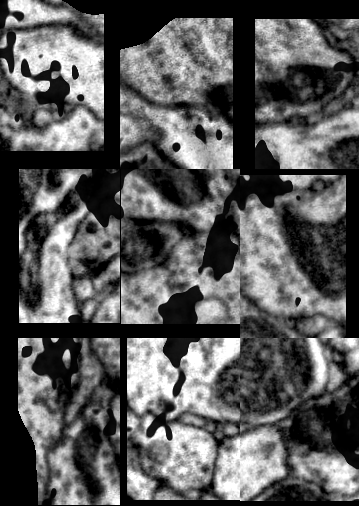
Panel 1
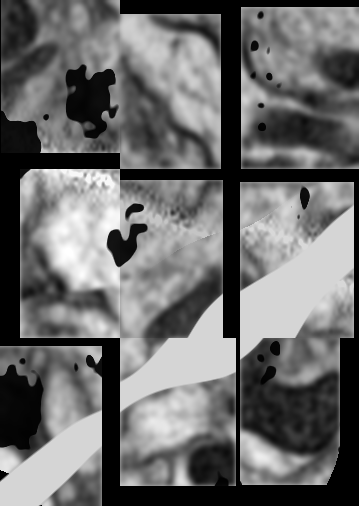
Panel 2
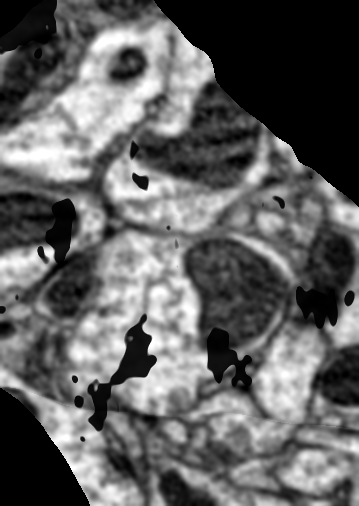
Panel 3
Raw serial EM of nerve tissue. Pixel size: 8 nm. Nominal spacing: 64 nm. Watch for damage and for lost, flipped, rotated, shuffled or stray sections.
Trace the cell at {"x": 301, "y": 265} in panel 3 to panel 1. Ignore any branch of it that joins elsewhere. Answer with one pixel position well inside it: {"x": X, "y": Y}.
{"x": 337, "y": 378}

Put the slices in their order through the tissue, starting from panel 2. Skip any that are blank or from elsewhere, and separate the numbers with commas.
2, 1, 3

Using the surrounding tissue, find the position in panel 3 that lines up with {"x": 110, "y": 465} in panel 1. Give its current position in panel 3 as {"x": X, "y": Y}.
{"x": 201, "y": 482}

